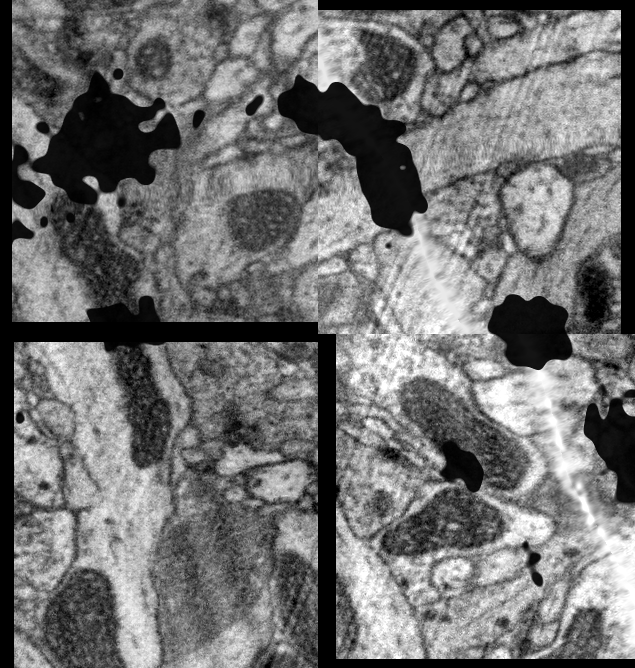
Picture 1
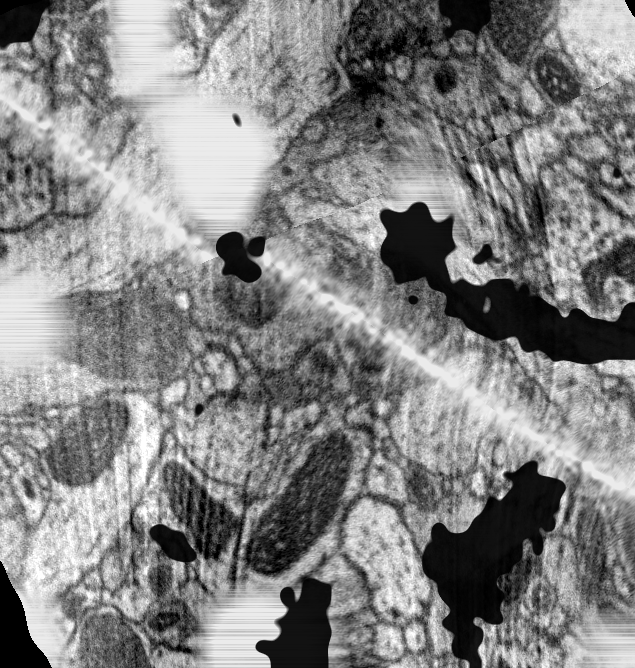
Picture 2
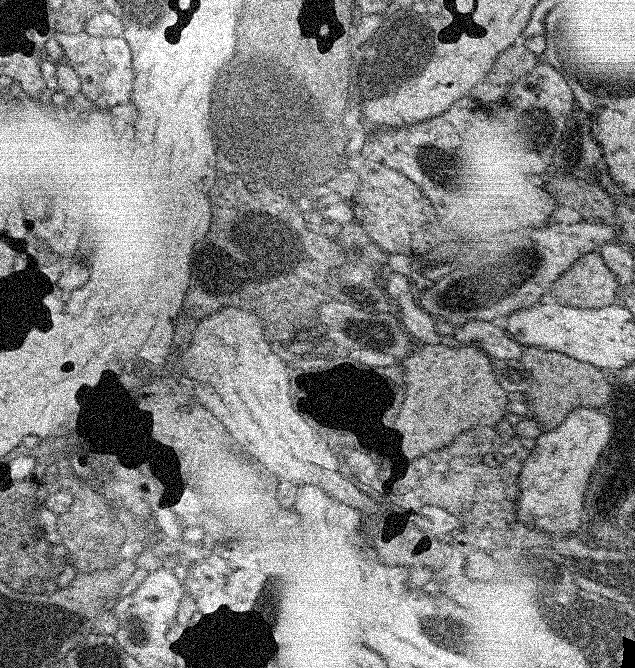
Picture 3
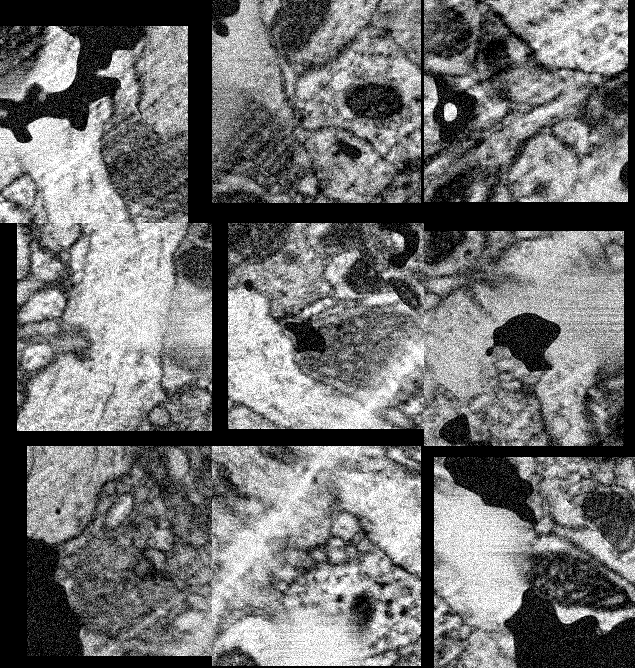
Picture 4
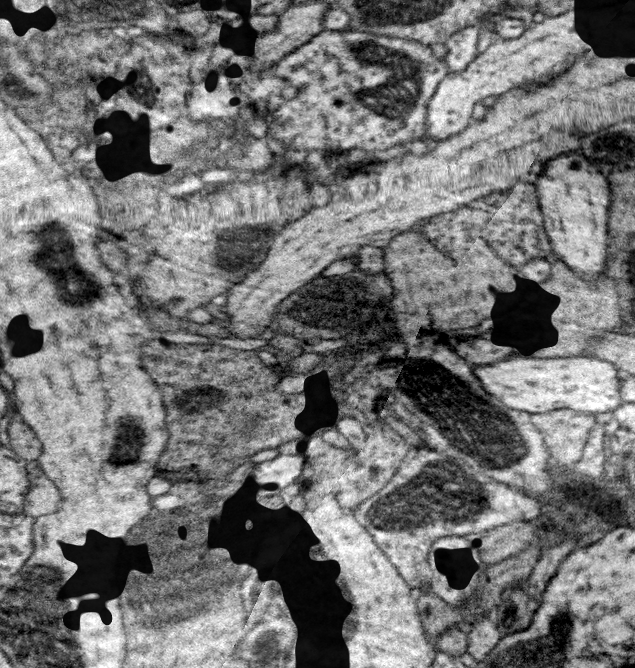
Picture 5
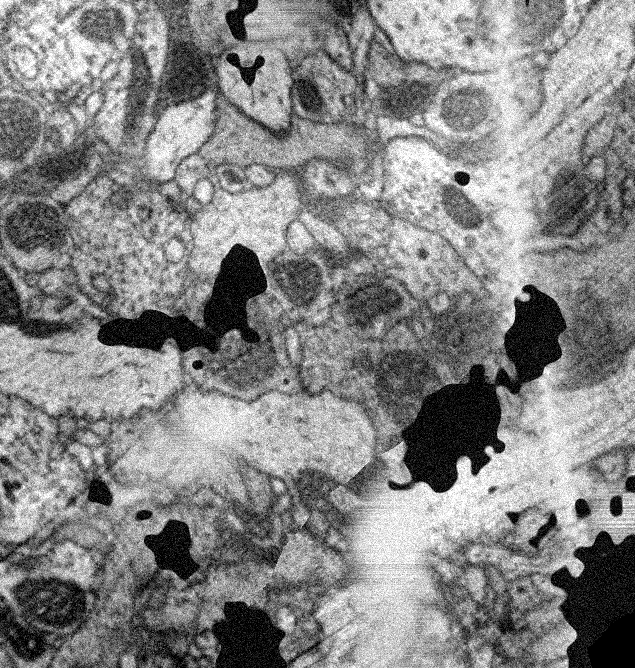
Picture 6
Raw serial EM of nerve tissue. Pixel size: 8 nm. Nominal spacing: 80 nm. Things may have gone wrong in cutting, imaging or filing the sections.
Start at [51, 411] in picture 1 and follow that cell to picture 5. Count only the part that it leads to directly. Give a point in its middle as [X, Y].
[23, 441]

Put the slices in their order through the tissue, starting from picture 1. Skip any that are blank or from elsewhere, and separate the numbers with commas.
1, 5, 2, 3, 4, 6

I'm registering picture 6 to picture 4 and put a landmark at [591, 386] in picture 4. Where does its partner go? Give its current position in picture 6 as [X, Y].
[136, 146]

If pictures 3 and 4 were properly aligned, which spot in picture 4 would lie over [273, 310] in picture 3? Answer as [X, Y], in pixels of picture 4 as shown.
[270, 288]

